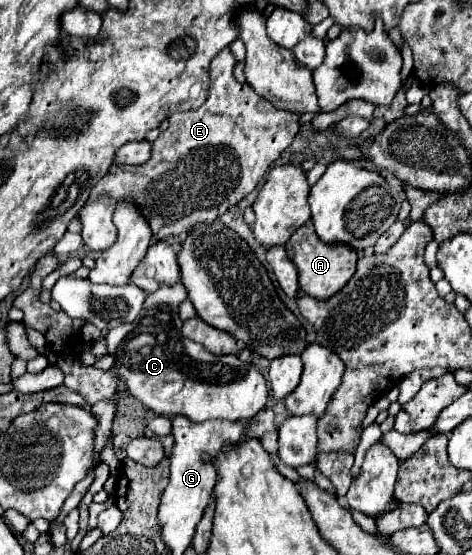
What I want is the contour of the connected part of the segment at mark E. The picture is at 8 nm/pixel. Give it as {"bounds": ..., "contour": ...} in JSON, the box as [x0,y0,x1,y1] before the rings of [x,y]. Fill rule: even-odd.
{"bounds":[89,47,299,241],"contour":[[[225,47],[221,53],[215,55],[209,67],[211,85],[207,101],[193,111],[175,113],[169,117],[169,129],[163,131],[151,143],[151,159],[143,165],[111,165],[109,173],[93,187],[89,199],[97,199],[101,193],[109,193],[115,201],[133,199],[141,213],[147,217],[153,237],[159,241],[165,237],[181,235],[189,231],[197,223],[209,223],[221,217],[227,209],[237,205],[245,195],[249,195],[271,167],[275,159],[291,145],[299,131],[299,117],[297,113],[283,111],[273,107],[269,101],[261,99],[251,85],[237,83],[233,77],[235,57]]]}

